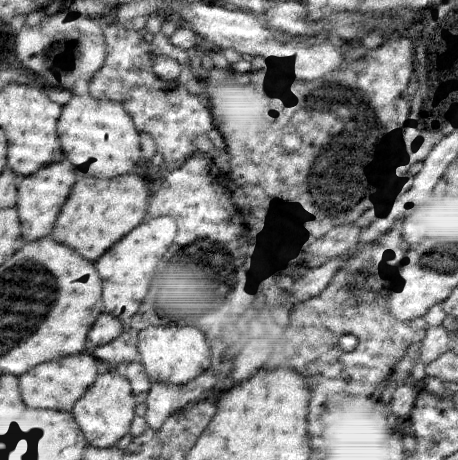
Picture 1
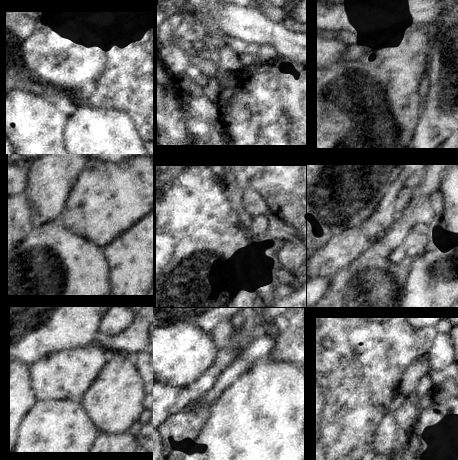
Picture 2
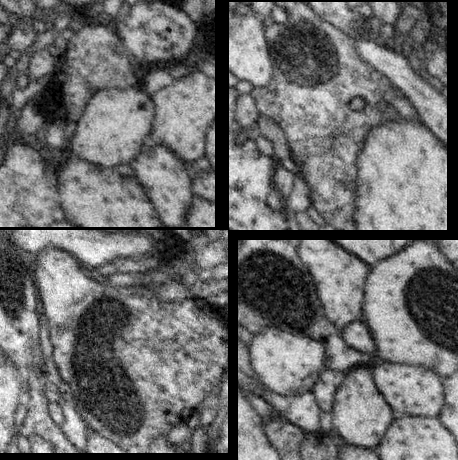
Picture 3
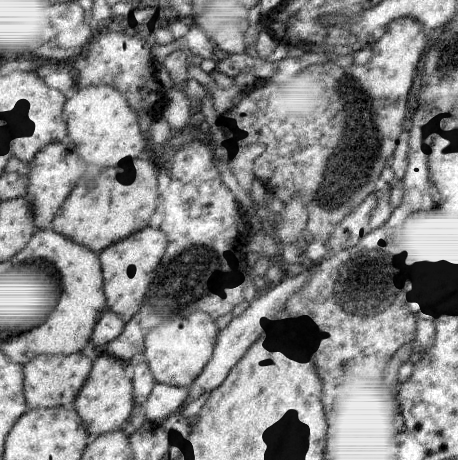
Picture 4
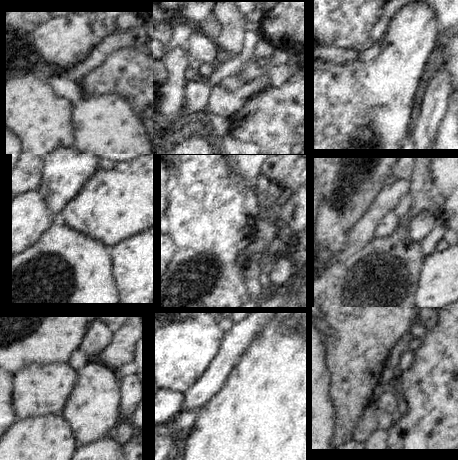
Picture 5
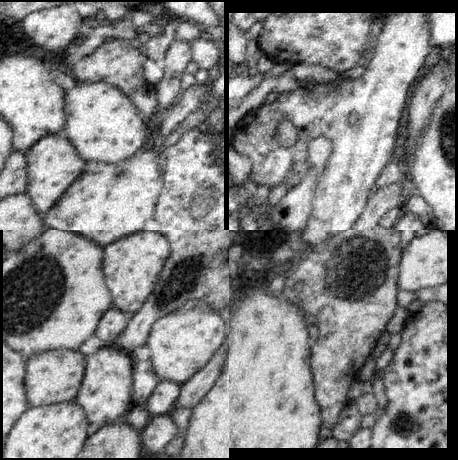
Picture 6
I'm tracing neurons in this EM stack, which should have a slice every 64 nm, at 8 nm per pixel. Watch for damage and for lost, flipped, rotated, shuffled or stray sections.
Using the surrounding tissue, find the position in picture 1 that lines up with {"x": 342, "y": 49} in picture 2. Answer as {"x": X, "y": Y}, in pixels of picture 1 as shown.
{"x": 331, "y": 55}

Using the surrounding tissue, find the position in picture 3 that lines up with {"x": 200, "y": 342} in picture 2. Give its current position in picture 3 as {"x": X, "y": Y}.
{"x": 265, "y": 351}

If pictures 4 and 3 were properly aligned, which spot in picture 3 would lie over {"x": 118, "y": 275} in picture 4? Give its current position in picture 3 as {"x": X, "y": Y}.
{"x": 348, "y": 285}

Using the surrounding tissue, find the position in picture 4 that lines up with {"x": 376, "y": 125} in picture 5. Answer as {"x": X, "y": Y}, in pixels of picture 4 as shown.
{"x": 368, "y": 129}

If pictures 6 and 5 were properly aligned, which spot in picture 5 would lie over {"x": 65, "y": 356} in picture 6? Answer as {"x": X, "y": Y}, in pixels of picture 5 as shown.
{"x": 51, "y": 368}

